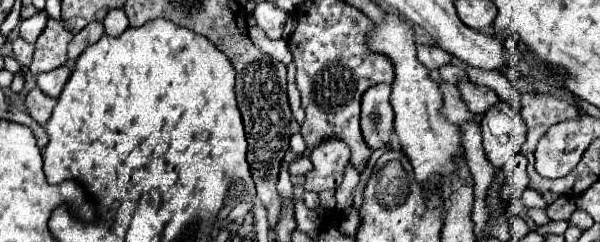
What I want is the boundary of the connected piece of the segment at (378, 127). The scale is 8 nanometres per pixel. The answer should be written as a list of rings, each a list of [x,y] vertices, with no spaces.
[[[377,84],[361,100],[361,134],[371,150],[385,148],[393,134],[393,110],[389,104],[391,86]]]

